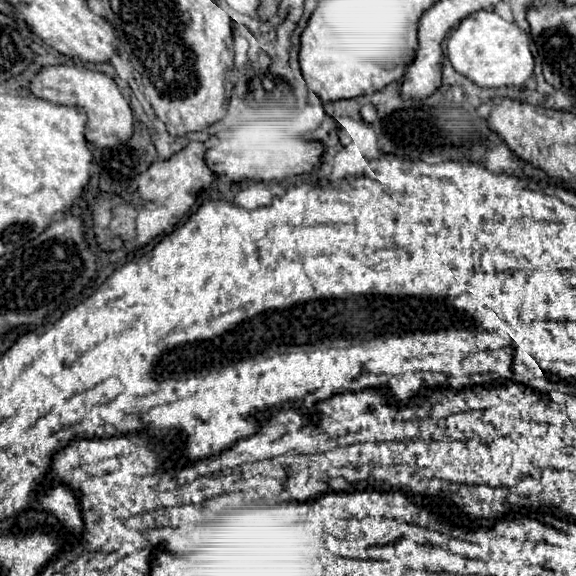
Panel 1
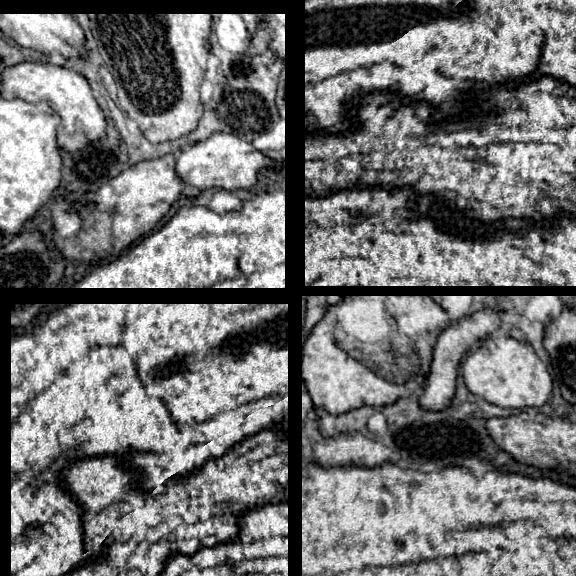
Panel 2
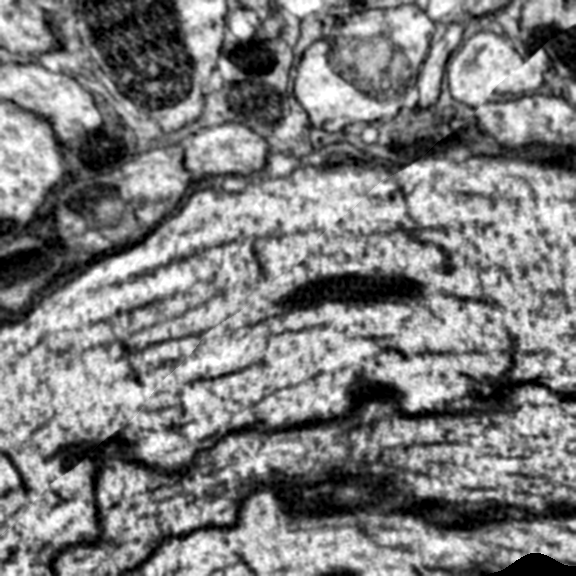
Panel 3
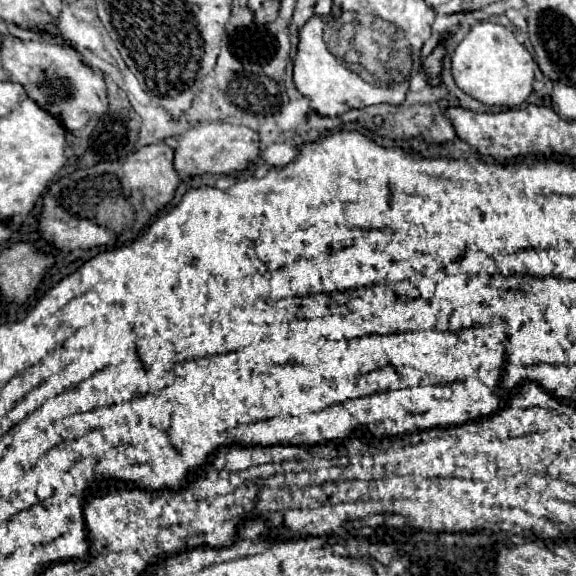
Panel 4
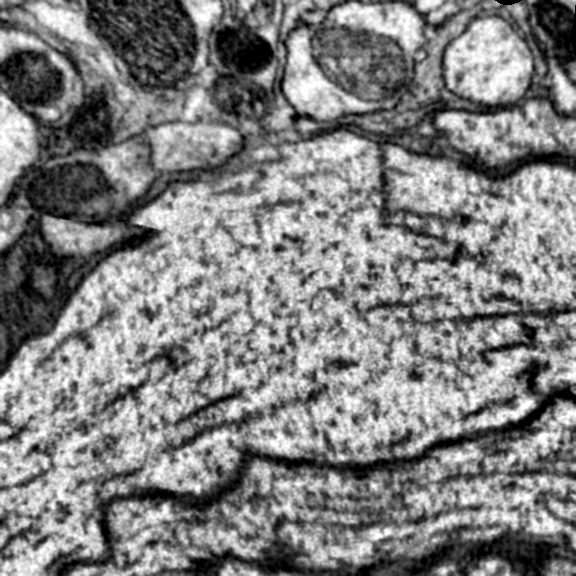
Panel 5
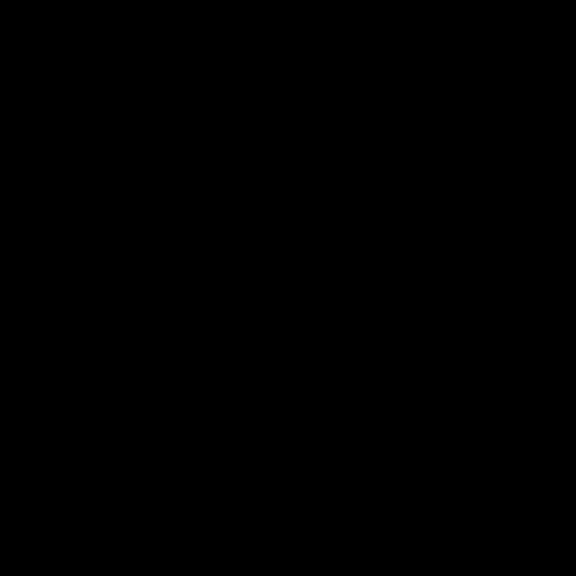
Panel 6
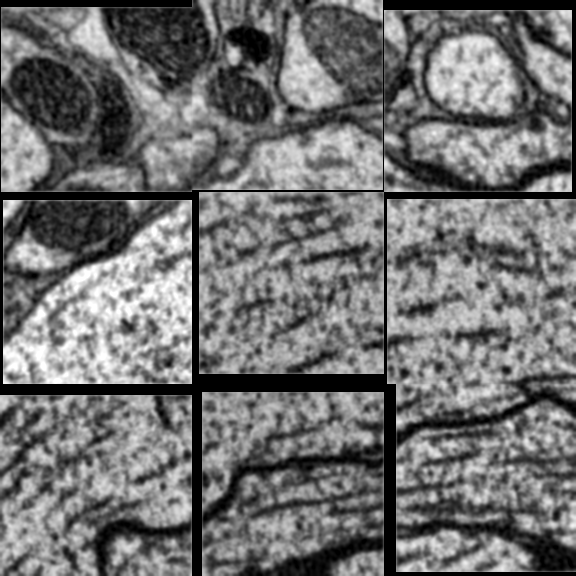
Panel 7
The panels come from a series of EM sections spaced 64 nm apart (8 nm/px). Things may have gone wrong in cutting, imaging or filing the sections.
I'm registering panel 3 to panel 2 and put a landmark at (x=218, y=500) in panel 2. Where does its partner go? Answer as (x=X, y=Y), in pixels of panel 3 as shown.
(x=211, y=482)

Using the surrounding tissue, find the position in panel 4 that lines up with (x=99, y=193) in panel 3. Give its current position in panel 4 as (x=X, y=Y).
(x=102, y=186)

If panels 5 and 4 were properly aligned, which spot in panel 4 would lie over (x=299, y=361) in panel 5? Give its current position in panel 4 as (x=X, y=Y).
(x=282, y=364)

